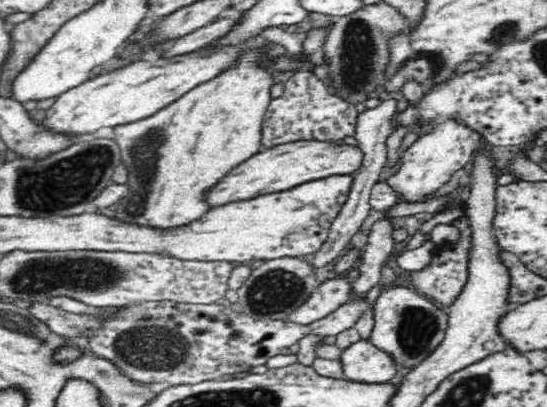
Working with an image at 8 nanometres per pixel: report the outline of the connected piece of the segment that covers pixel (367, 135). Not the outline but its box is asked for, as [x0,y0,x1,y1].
[309,99,397,269]

